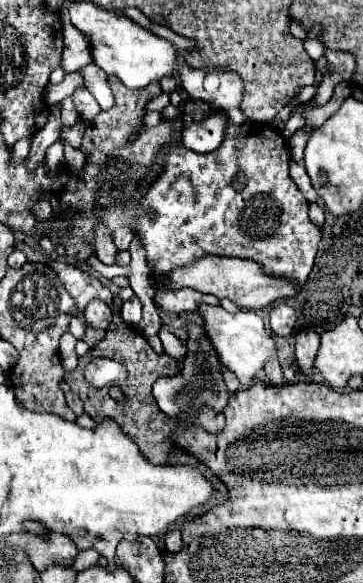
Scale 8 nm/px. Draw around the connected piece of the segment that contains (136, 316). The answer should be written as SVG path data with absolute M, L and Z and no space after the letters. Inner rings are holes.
M139 298L127 300L121 307L121 317L129 326L137 326L142 318L142 304Z

